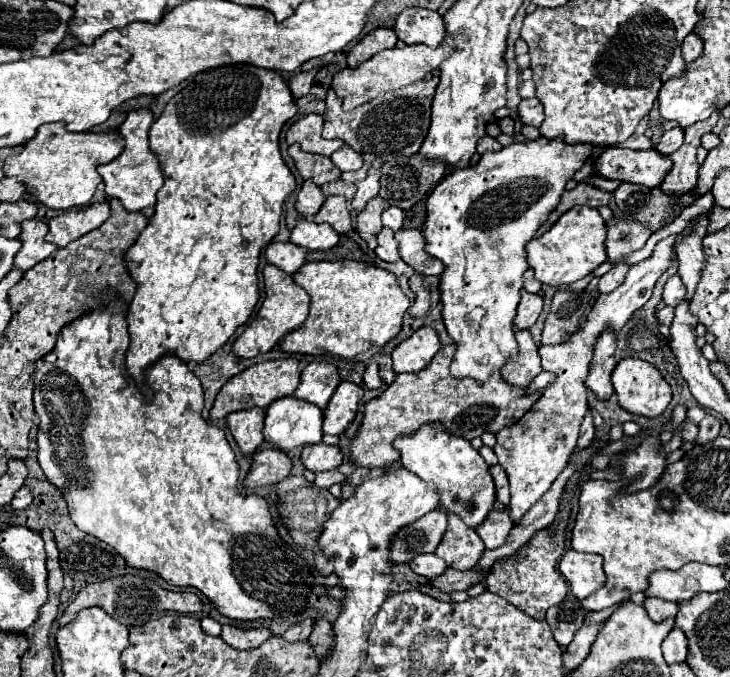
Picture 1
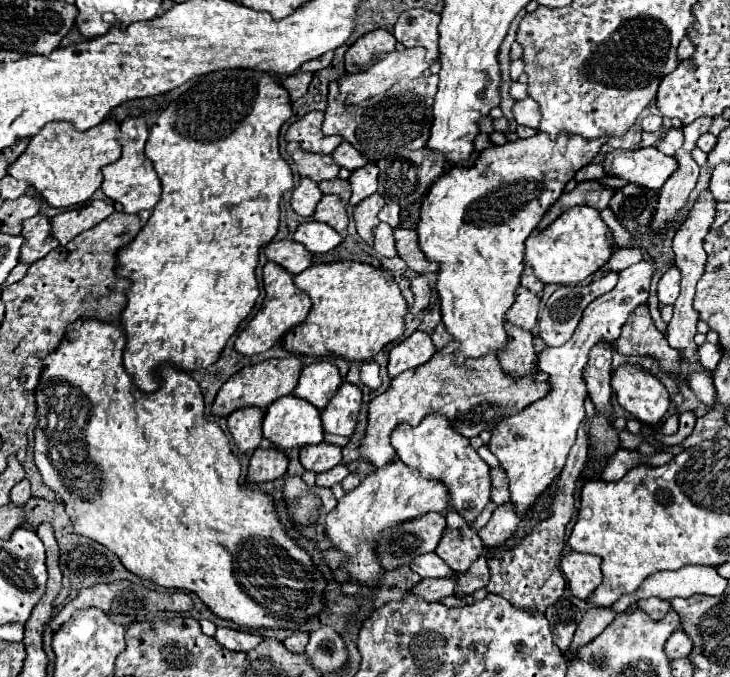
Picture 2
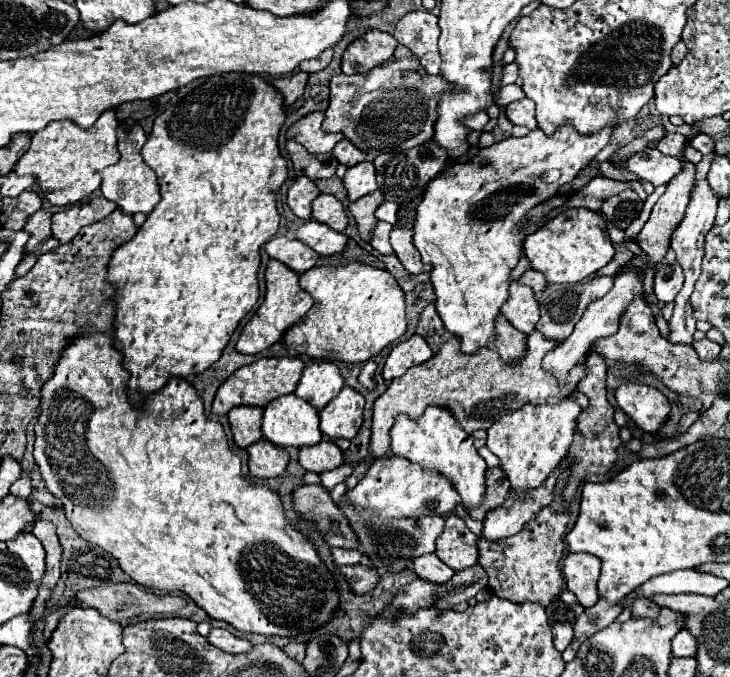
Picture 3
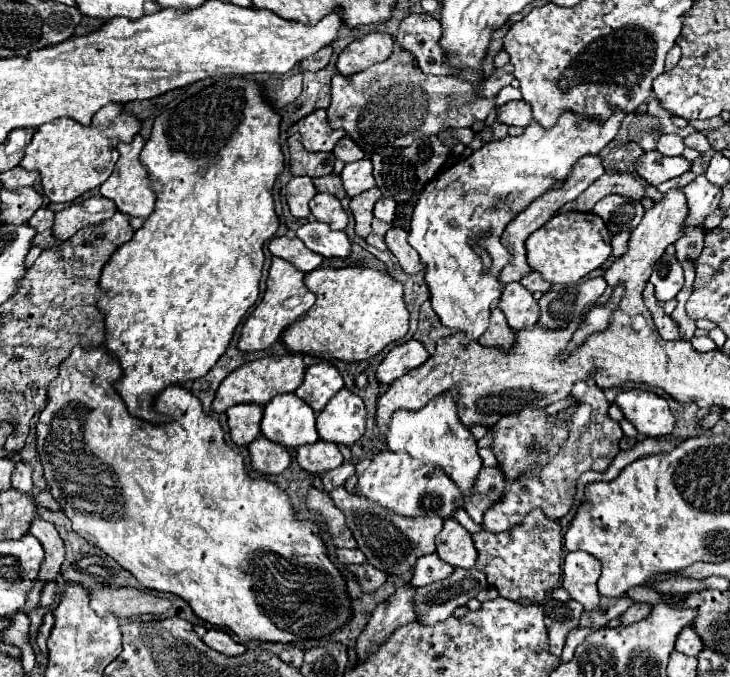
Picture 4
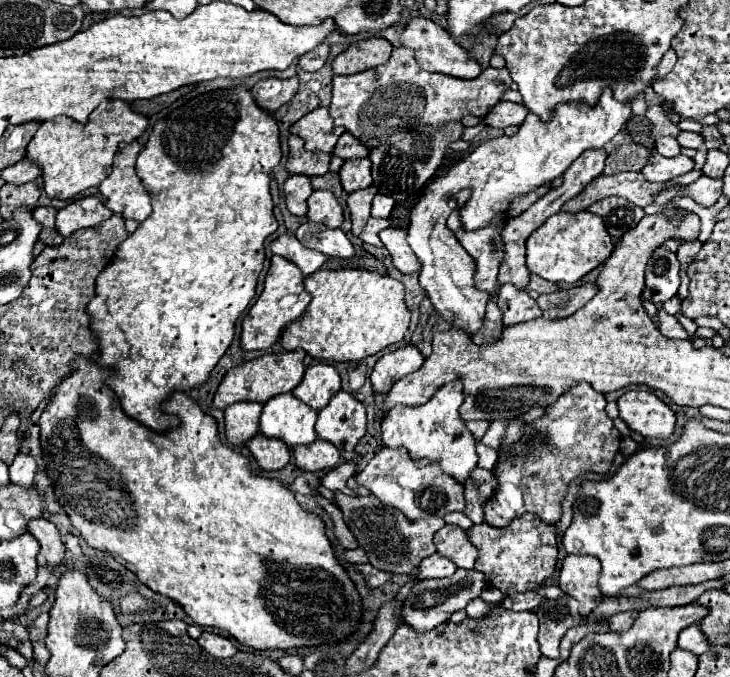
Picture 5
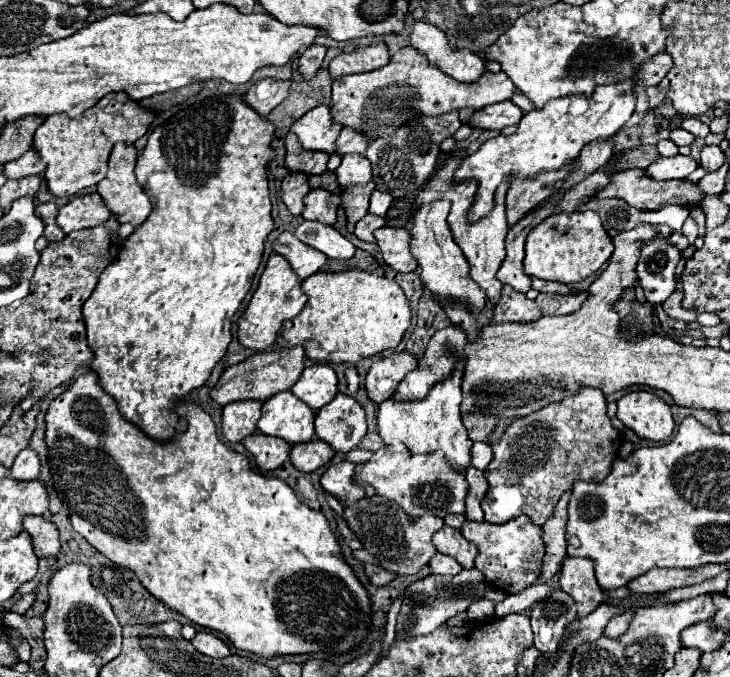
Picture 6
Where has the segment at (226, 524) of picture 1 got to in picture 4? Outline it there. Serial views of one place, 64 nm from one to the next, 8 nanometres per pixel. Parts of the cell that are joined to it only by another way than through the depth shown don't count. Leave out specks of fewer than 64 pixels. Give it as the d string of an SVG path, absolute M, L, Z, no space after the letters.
M74 348L68 360L60 366L60 374L52 380L48 388L48 402L46 408L40 414L40 420L36 424L36 440L38 440L38 454L44 466L44 478L50 486L52 496L62 506L64 514L72 522L72 530L80 534L84 540L88 540L92 546L104 550L108 556L112 556L122 568L132 572L132 576L150 590L176 594L178 598L186 600L192 612L212 626L230 628L240 640L258 640L258 642L282 642L282 644L296 644L302 640L322 638L338 628L346 626L352 618L352 602L346 588L346 582L340 574L340 570L332 564L328 558L326 544L320 536L318 524L310 520L302 520L296 510L292 508L292 502L284 490L280 490L276 484L272 484L266 478L250 478L244 468L244 458L234 452L224 442L224 432L216 418L206 416L202 412L200 400L184 390L182 386L168 386L156 400L156 410L160 414L170 414L172 422L168 424L150 424L140 418L132 418L122 404L122 398L114 390L114 382L122 376L122 368L118 360L114 360L106 348Z

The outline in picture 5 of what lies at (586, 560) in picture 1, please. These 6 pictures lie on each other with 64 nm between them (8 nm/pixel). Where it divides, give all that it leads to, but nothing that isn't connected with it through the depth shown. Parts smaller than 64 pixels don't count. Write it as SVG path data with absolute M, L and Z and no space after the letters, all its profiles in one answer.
M566 556L560 570L560 590L580 602L580 614L586 618L600 602L598 588L600 562L592 556Z

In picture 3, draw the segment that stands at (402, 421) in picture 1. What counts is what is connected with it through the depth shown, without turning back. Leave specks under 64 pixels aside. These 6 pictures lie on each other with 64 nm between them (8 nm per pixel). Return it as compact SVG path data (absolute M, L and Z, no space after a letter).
M538 330L528 334L524 360L516 360L514 364L506 364L496 350L480 348L476 354L460 352L460 340L446 340L440 350L424 364L414 366L404 376L390 382L390 388L374 402L374 420L372 420L372 438L370 450L374 458L384 458L390 450L388 432L398 414L408 414L416 418L424 412L426 406L446 406L462 424L462 428L472 434L480 428L488 430L504 412L514 412L524 404L556 404L562 396L574 392L580 378L586 376L584 362L576 364L566 378L566 384L560 384L556 376L542 368L542 358L546 352L554 350L560 342L544 338Z

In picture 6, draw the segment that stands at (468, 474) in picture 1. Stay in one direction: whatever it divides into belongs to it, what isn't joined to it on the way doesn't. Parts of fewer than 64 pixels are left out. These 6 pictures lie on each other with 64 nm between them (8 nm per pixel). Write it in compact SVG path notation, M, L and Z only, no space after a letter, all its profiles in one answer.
M456 352L456 366L448 380L436 382L430 392L422 400L394 400L392 396L384 400L378 406L378 434L386 444L392 444L394 440L404 442L404 446L412 454L428 454L442 450L444 456L458 464L460 468L470 466L470 448L472 442L468 440L468 434L464 432L462 420L460 420L460 402L462 402L462 374L464 374L464 356Z

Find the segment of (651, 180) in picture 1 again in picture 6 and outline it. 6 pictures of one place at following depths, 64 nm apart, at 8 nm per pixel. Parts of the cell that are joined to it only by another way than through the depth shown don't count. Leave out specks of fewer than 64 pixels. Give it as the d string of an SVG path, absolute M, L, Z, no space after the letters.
M674 156L674 158L658 158L648 166L648 176L654 180L672 180L672 178L688 178L698 168L698 162L692 156Z

